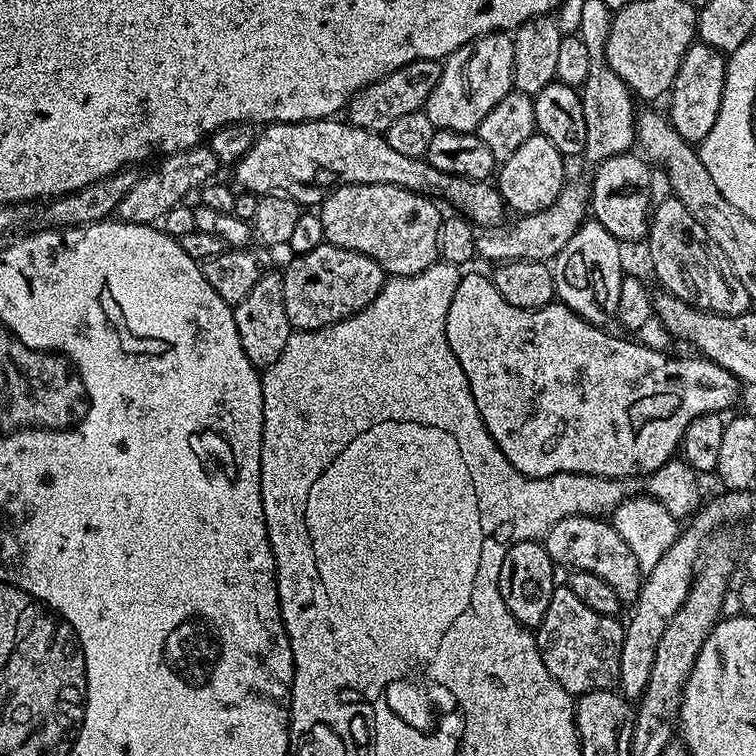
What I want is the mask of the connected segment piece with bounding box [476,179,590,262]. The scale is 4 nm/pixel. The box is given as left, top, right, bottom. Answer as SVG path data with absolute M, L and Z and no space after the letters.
M569 179L565 183L564 189L558 194L558 198L554 202L550 202L550 206L546 206L546 210L538 210L531 214L524 214L519 217L517 224L509 223L507 226L493 226L481 231L476 237L476 256L479 259L492 260L491 262L507 262L510 260L543 260L551 262L555 260L556 255L562 250L562 246L566 246L566 242L570 242L570 238L574 238L574 234L584 224L586 217L590 212L590 184L587 179L572 180Z

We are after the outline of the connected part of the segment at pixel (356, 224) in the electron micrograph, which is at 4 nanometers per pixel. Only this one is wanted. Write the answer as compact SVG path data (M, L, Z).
M343 184L325 196L323 204L319 205L318 215L322 218L327 243L374 258L374 262L378 262L389 277L413 276L437 263L440 254L438 230L442 219L439 207L441 205L435 199L393 184Z

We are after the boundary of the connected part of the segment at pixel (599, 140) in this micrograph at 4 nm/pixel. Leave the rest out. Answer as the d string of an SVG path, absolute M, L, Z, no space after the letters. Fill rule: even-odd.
M603 51L592 52L586 82L580 85L578 91L582 102L582 114L586 117L586 146L582 153L583 159L588 159L589 165L595 166L606 158L614 158L629 151L636 144L637 101L626 82L622 82L622 78L618 78L618 74L610 70L610 66L604 60Z

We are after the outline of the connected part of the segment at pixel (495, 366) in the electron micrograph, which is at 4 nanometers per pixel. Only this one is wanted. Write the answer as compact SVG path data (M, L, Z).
M467 271L461 275L458 290L454 290L454 298L450 302L450 310L446 310L446 342L450 342L450 350L454 350L454 358L458 358L466 374L466 382L470 382L470 394L474 394L474 402L478 406L478 414L482 414L486 430L492 435L505 458L524 476L553 476L559 472L576 472L578 475L601 476L621 481L626 476L647 478L677 455L680 442L686 434L686 426L690 426L694 418L711 412L727 413L727 408L732 403L737 403L742 391L741 381L730 374L730 370L718 366L713 360L705 360L699 354L668 356L667 351L648 348L635 339L625 338L623 335L611 336L604 331L608 330L584 320L577 312L559 302L533 309L510 306L510 302L506 302L502 294L498 294L487 275Z

